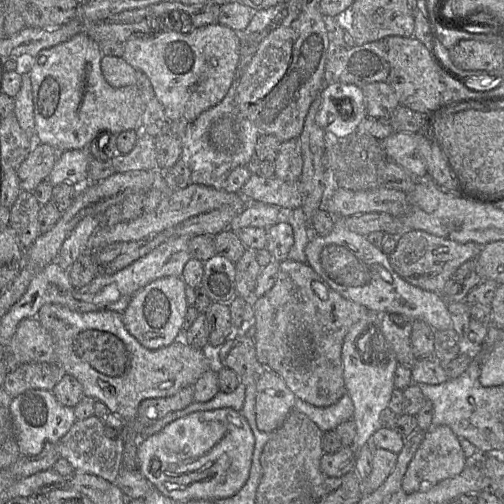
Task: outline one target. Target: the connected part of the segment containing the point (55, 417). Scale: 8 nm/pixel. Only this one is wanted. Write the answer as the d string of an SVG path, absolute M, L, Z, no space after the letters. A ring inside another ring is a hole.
M28 390L12 399L10 413L21 455L36 456L46 443L59 443L76 422L74 407L60 404L52 391Z

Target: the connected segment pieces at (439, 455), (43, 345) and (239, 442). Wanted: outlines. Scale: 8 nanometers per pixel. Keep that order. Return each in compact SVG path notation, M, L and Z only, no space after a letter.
M445 425L432 427L426 431L422 443L408 465L402 480L402 490L412 493L452 478L460 474L469 461L460 445L459 437L450 427Z
M25 318L19 322L15 334L6 346L5 363L9 372L20 365L36 362L55 362L53 340L37 318Z
M233 408L197 411L139 441L138 470L160 493L174 500L227 498L246 483L255 436L247 419Z

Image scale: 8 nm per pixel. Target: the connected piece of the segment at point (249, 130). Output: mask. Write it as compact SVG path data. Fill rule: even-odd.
M238 64L236 77L223 100L203 111L192 123L189 123L181 137L182 152L180 160L191 171L191 183L203 184L216 189L224 189L229 174L239 166L247 166L255 147L260 130L236 107L236 89L240 82L243 66Z

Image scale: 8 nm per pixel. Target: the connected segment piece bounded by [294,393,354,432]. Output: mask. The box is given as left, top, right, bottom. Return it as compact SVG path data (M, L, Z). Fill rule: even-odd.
M348 393L327 407L317 407L297 398L294 408L306 414L323 432L334 430L340 423L352 419L354 413L354 404Z

